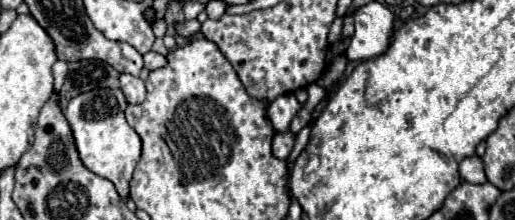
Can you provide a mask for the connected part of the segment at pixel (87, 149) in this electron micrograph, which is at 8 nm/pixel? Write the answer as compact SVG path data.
M101 88L101 90L79 94L65 108L65 118L71 126L81 162L97 176L111 180L123 202L127 202L129 198L129 182L141 158L141 138L127 124L123 116L125 108L127 108L127 100L119 88L115 90Z

